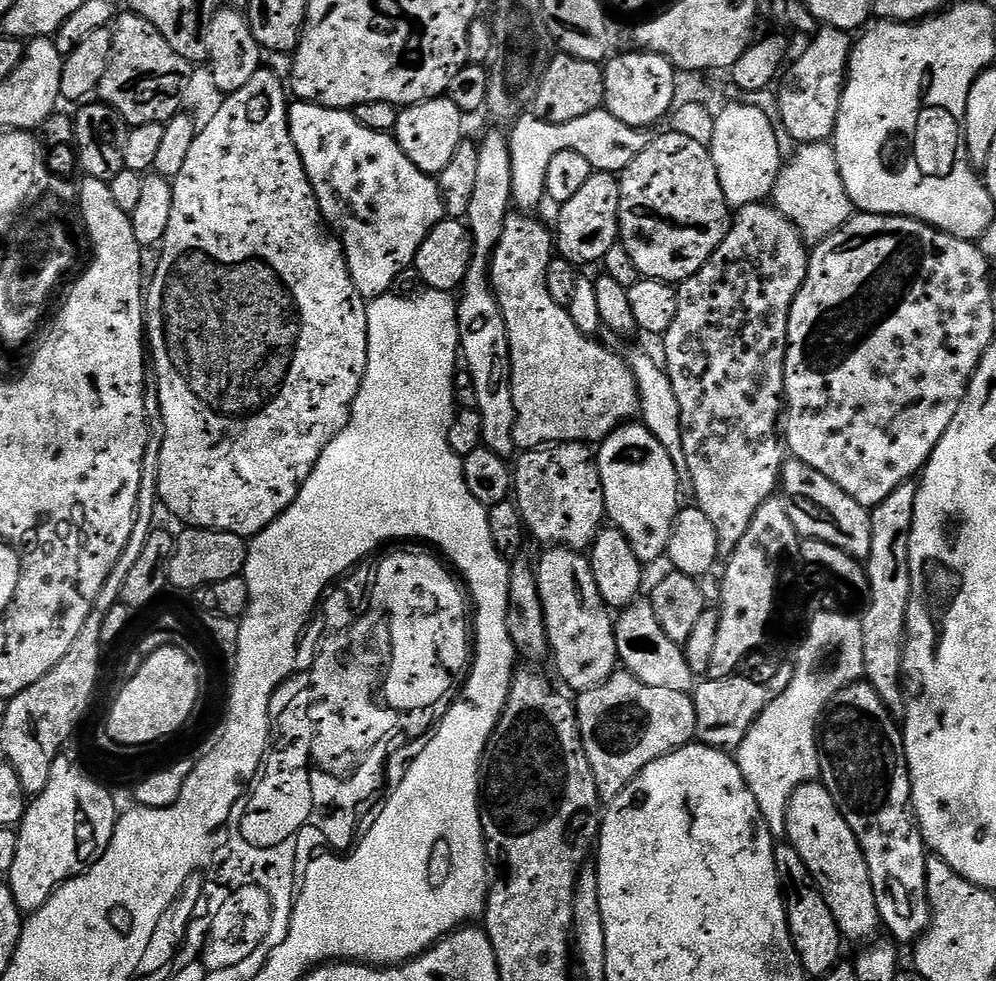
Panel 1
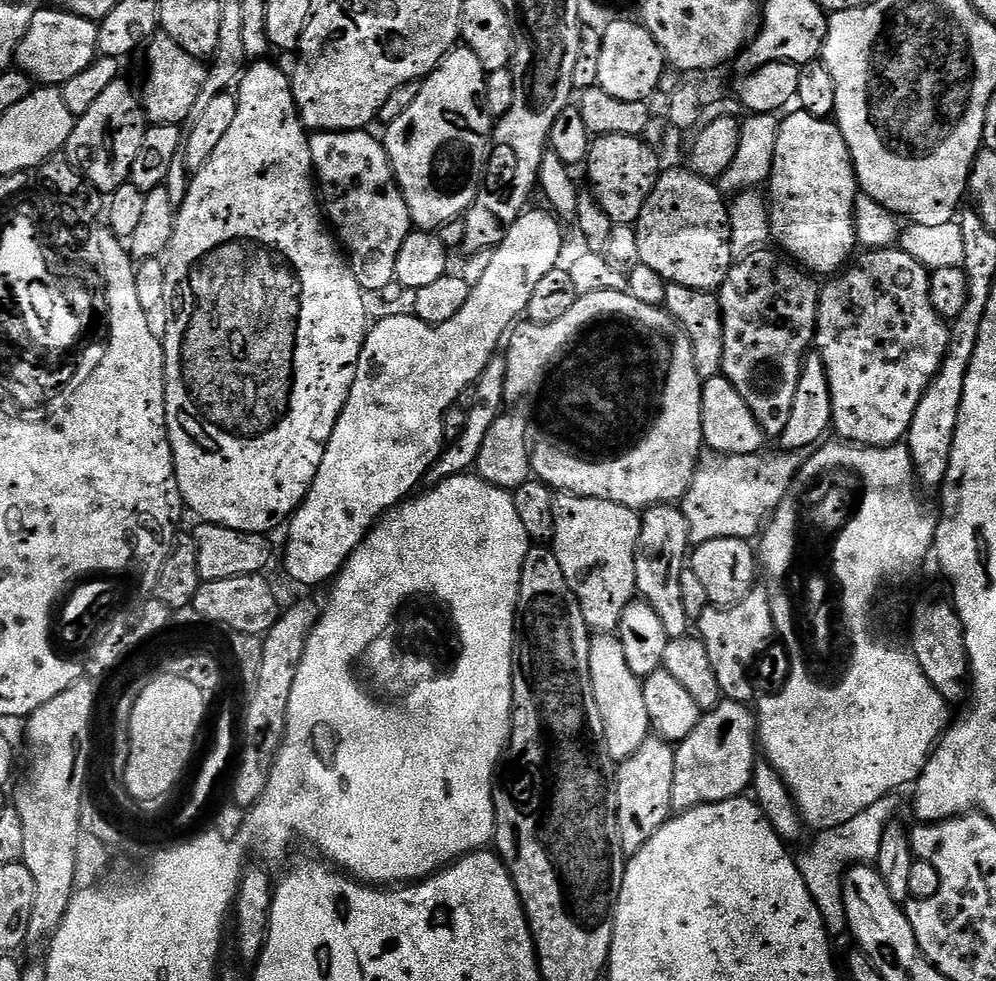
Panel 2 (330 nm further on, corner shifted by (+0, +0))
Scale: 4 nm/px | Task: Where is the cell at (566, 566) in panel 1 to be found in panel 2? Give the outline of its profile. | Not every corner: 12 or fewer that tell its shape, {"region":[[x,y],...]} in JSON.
{"region":[[591,637],[590,682],[604,748],[630,758],[650,725],[641,677],[619,639]]}

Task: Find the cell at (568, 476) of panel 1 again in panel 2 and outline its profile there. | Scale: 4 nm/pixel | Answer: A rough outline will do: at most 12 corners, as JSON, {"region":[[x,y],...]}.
{"region":[[552,501],[552,553],[596,634],[637,595],[641,513]]}

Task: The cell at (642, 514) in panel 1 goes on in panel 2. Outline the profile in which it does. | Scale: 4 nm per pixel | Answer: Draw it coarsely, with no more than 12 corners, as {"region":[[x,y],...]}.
{"region":[[647,509],[634,578],[670,638],[687,637],[680,575],[689,555],[683,511]]}

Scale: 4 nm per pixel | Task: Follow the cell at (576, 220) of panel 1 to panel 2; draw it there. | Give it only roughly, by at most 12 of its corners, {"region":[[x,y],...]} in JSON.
{"region":[[640,136],[588,145],[592,197],[635,225],[662,171]]}

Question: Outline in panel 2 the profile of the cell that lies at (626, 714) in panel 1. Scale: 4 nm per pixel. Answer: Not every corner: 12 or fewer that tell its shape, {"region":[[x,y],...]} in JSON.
{"region":[[644,740],[614,780],[620,850],[673,815],[673,745]]}

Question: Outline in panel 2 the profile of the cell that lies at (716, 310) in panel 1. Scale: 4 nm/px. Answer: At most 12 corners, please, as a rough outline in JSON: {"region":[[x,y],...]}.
{"region":[[760,246],[719,286],[722,375],[790,422],[820,288]]}

